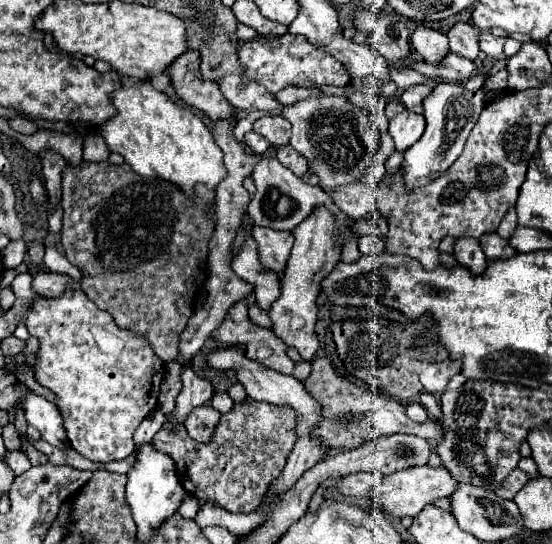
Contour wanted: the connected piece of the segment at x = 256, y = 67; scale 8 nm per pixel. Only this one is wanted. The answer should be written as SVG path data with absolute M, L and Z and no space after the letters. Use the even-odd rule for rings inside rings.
M259 36L257 40L249 40L239 48L239 62L243 66L243 72L249 80L259 82L269 92L279 92L287 86L321 86L321 84L333 84L333 86L347 86L349 74L345 72L345 66L335 60L331 54L317 50L311 46L303 36Z

